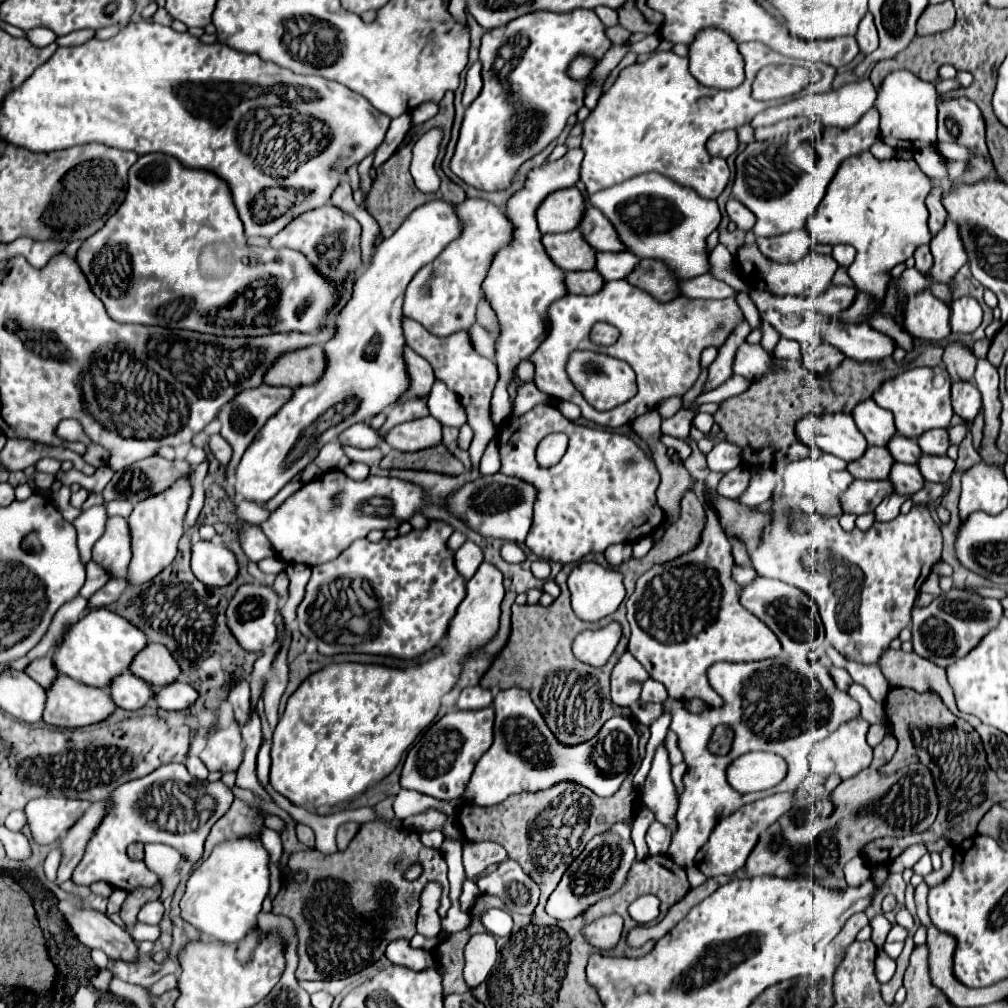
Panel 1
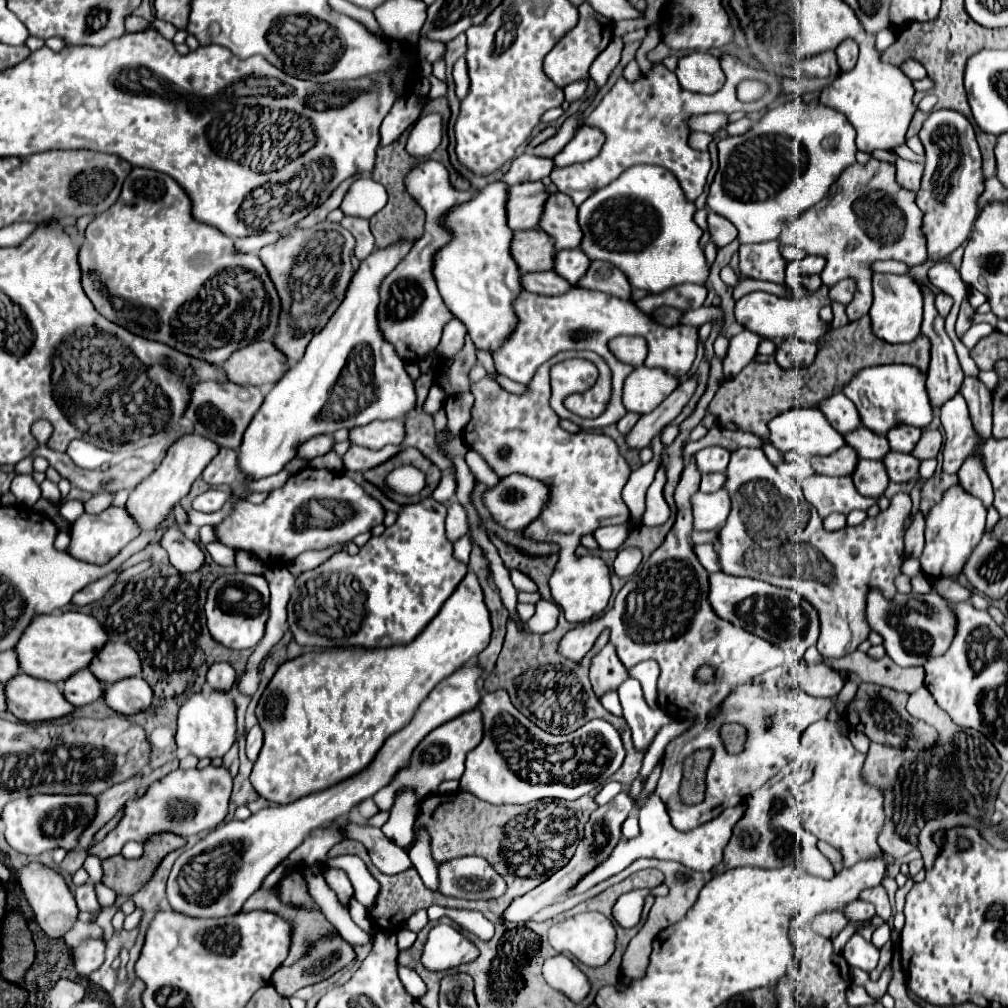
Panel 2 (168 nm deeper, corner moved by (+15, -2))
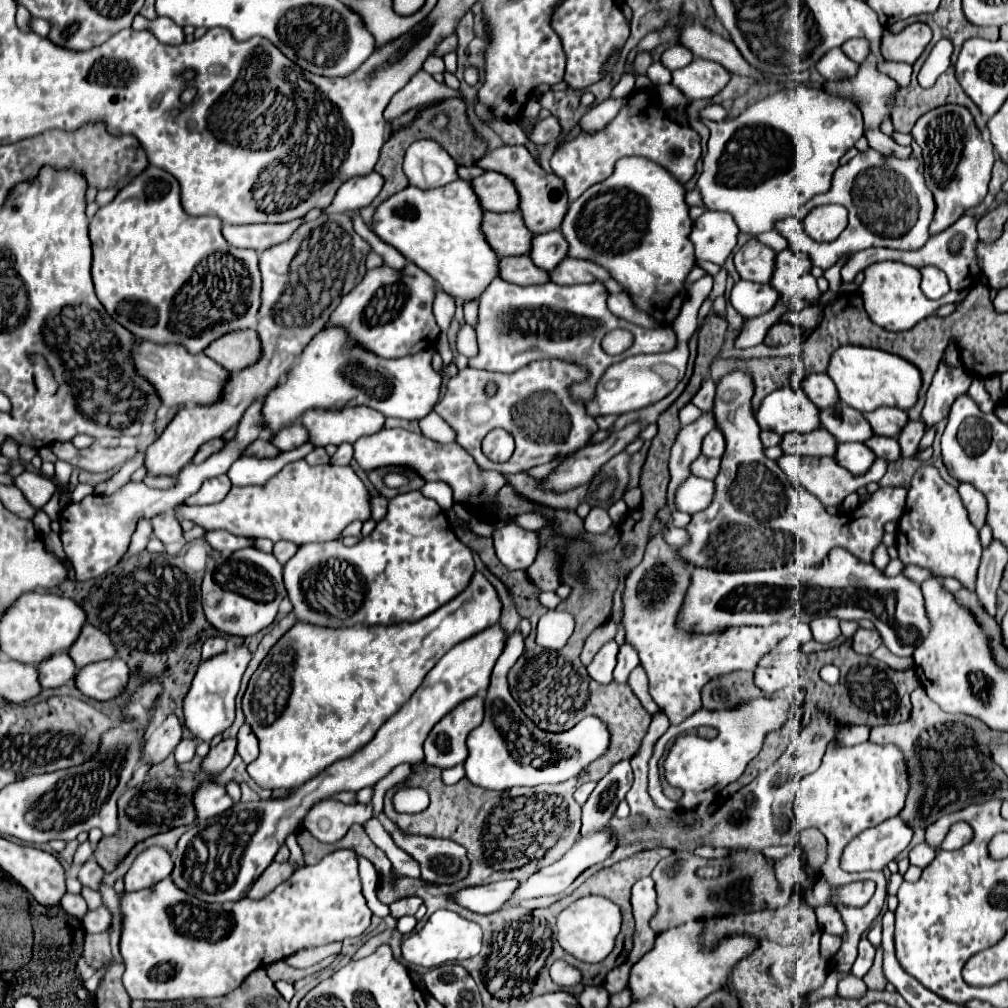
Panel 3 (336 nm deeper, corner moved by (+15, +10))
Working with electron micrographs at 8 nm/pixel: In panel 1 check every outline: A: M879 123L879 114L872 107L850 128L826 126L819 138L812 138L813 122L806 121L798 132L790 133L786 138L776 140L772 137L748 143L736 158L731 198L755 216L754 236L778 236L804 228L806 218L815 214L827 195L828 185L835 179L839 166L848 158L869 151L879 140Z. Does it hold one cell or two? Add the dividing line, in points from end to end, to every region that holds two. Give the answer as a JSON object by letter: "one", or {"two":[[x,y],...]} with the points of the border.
{"A":"one"}

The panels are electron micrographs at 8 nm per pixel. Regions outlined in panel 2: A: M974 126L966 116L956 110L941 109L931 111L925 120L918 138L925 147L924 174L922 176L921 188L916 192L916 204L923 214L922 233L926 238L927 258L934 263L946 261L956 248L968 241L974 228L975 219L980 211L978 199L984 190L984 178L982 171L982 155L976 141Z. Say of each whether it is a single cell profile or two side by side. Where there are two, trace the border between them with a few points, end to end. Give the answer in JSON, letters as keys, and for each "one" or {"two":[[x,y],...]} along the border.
{"A":"one"}

